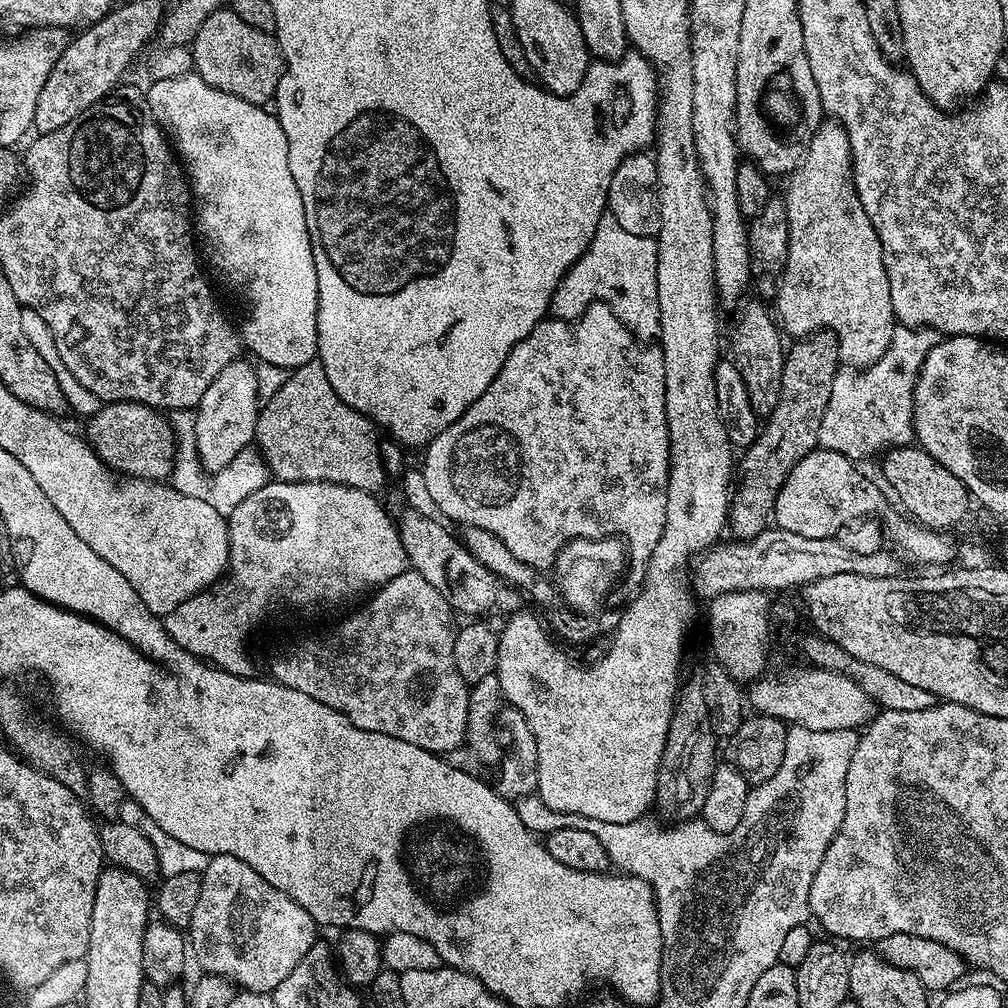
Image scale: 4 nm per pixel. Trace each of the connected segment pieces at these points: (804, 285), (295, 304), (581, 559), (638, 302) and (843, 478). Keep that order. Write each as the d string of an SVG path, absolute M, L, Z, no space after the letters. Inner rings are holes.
M828 118L821 123L807 154L795 172L787 177L786 183L788 193L783 193L782 199L790 218L790 246L786 270L776 286L774 307L779 327L787 335L789 332L792 338L803 338L814 332L830 332L840 347L841 365L857 370L868 368L886 354L898 321L890 302L890 282L884 269L882 242L874 230L874 222L870 222L858 198L852 177L850 138L839 120Z
M195 74L182 78L166 78L165 80L152 80L146 88L146 107L156 119L157 124L173 141L179 159L186 165L187 175L190 177L190 191L198 207L194 216L198 221L198 232L208 239L212 247L212 264L220 271L220 276L236 292L241 292L248 299L248 321L242 324L242 344L257 357L257 361L286 369L301 368L306 362L317 359L318 353L318 270L314 270L314 254L310 246L310 234L306 230L306 210L302 206L302 194L298 194L298 186L294 186L294 174L290 174L290 158L288 157L288 143L286 134L282 130L279 120L267 107L251 104L234 94L226 94L206 82Z
M619 537L571 540L562 548L552 567L556 588L564 600L561 608L553 614L552 620L562 637L580 642L591 636L593 626L582 625L578 615L582 612L594 612L601 606L620 576L622 578L625 575L627 565L627 547Z
M605 214L600 219L590 246L552 291L550 312L555 319L574 321L597 302L609 304L617 318L635 334L637 340L652 342L659 337L656 240L622 230L622 226L618 226L611 214Z
M822 447L806 454L793 466L778 490L772 511L775 527L790 530L790 534L835 537L846 522L880 514L876 512L884 508L881 485L867 480L856 468L859 467L842 454Z

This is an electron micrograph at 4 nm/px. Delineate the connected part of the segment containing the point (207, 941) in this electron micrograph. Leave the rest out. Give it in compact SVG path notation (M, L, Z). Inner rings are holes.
M214 856L204 867L200 881L202 894L198 894L198 906L194 918L186 929L186 940L191 955L201 964L209 976L221 976L246 992L272 993L280 982L289 977L291 970L305 957L306 952L318 942L318 925L298 902L294 902L282 890L270 886L262 874L250 870L246 862L233 856Z

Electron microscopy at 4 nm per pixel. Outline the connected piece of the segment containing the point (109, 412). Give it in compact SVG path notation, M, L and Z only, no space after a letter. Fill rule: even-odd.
M130 400L105 403L98 414L87 417L86 439L109 468L128 478L164 482L176 463L176 433L163 411Z

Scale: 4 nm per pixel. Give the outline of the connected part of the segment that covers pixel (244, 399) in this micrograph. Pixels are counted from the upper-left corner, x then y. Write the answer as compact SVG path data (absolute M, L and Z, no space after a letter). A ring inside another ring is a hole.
M237 358L210 382L206 394L202 394L196 417L196 449L200 465L211 474L222 470L236 455L249 447L256 438L256 423L260 417L262 401L258 394L258 378L255 367L244 358Z

